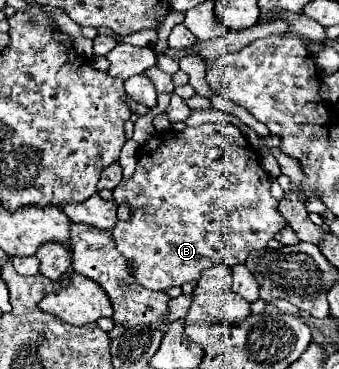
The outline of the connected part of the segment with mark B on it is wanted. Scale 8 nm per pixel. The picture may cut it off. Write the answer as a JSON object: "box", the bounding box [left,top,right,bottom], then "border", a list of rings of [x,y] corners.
{"box":[113,124,287,290],"border":[[[203,124],[181,132],[155,134],[143,148],[135,174],[113,190],[113,200],[117,204],[127,202],[133,214],[131,222],[117,222],[113,228],[117,250],[131,260],[137,282],[149,290],[167,290],[173,282],[195,282],[201,270],[215,264],[241,264],[249,252],[265,248],[287,226],[269,186],[271,178],[261,168],[257,152],[233,124]]]}

